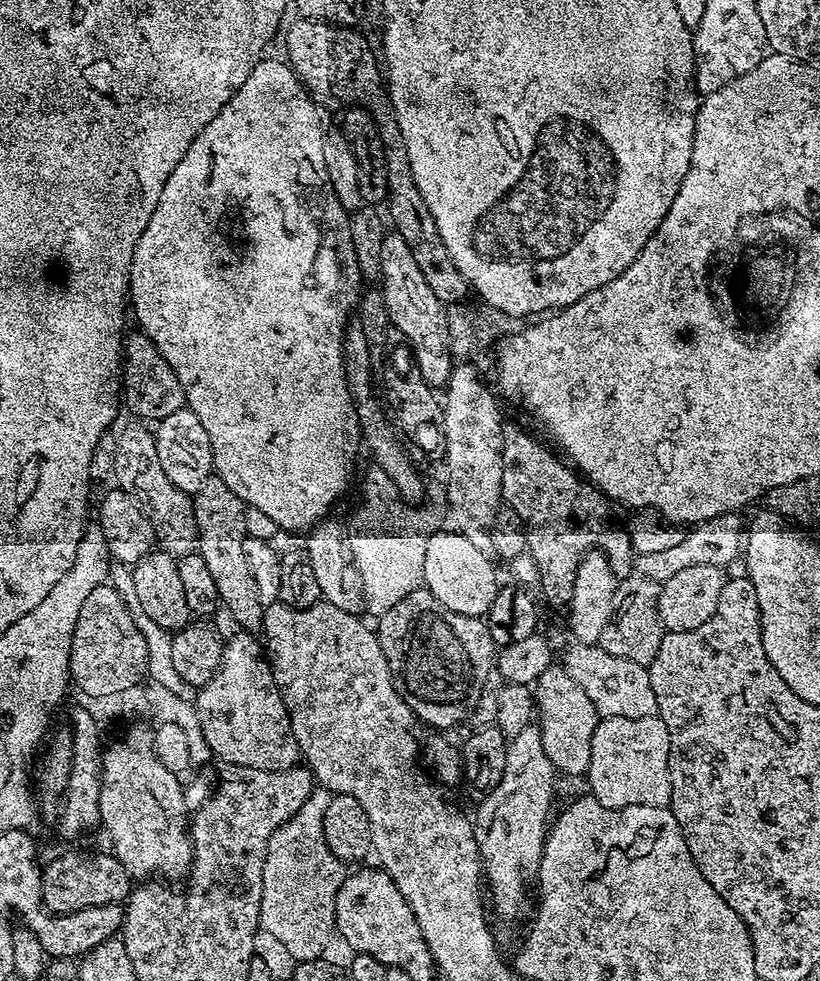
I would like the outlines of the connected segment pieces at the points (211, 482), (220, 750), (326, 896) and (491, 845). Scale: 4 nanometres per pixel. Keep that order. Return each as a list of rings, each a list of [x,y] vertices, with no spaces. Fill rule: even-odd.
[[[213,474],[206,478],[202,490],[195,493],[192,501],[193,512],[196,515],[197,534],[204,532],[204,550],[198,554],[199,563],[208,560],[202,566],[205,573],[212,575],[212,584],[216,587],[216,596],[224,603],[226,611],[232,615],[237,629],[253,634],[259,633],[264,627],[265,604],[258,598],[258,582],[254,582],[254,574],[250,574],[250,565],[246,563],[246,550],[242,544],[208,544],[208,540],[244,540],[250,532],[250,520],[246,516],[240,520],[240,514],[246,510],[246,505],[238,494],[230,490],[220,477]]]
[[[267,659],[262,664],[260,661],[256,660],[256,668],[264,668],[264,680],[260,680],[260,672],[256,672],[256,684],[252,684],[256,692],[248,692],[248,688],[244,688],[244,692],[236,692],[236,672],[232,672],[232,676],[224,676],[224,672],[228,672],[228,664],[221,661],[212,680],[195,693],[194,705],[206,742],[217,761],[220,759],[225,765],[237,764],[254,770],[284,772],[287,768],[297,767],[301,759],[300,747],[294,738],[272,665]]]
[[[313,787],[312,797],[270,838],[262,870],[261,929],[276,938],[294,956],[308,959],[315,955],[324,928],[336,923],[336,895],[345,878],[345,865],[326,846],[322,834],[322,814],[330,793]]]
[[[531,724],[524,728],[518,735],[511,737],[511,740],[507,743],[507,754],[506,754],[506,764],[504,766],[503,774],[500,780],[490,788],[484,795],[484,800],[481,802],[476,816],[473,815],[473,832],[475,834],[475,840],[478,842],[479,852],[480,852],[480,859],[482,870],[484,873],[484,878],[486,881],[486,886],[490,888],[490,892],[492,896],[492,904],[490,900],[490,906],[492,906],[497,914],[498,917],[504,920],[514,920],[516,919],[522,912],[525,904],[526,904],[526,882],[528,878],[535,877],[535,874],[540,869],[540,862],[541,862],[541,855],[544,853],[544,841],[546,839],[546,829],[547,829],[547,822],[549,821],[550,815],[548,816],[548,812],[550,810],[550,806],[552,804],[552,796],[554,794],[554,784],[556,782],[556,771],[553,766],[553,763],[550,762],[550,758],[546,756],[545,746],[542,744],[541,740],[541,732],[537,725]]]

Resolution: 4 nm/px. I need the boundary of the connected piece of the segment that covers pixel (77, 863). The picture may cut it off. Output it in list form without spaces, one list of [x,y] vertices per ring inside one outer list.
[[[72,850],[54,859],[41,871],[41,888],[44,907],[54,914],[75,912],[90,906],[115,904],[127,901],[134,880],[128,868],[114,854],[100,852],[90,856]]]

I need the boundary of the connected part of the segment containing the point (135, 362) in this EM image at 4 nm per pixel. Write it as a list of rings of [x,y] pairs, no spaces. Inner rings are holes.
[[[139,330],[129,331],[122,340],[122,363],[120,366],[120,386],[122,389],[122,404],[129,408],[141,421],[158,422],[166,418],[166,414],[174,414],[174,410],[185,407],[184,387],[178,382],[178,374],[162,358],[158,346],[150,337]]]

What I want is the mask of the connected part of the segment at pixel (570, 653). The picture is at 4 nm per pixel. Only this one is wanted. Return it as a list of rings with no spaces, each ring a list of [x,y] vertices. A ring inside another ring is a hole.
[[[571,643],[564,648],[562,667],[586,692],[601,717],[646,718],[657,715],[654,686],[650,686],[650,674],[645,665],[630,662],[630,658],[618,658],[602,650],[599,643]]]

